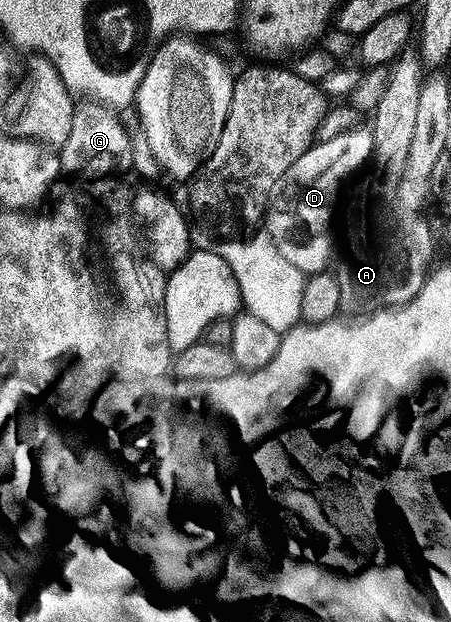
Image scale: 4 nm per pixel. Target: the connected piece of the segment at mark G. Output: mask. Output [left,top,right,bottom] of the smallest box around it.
[57,101,131,177]

